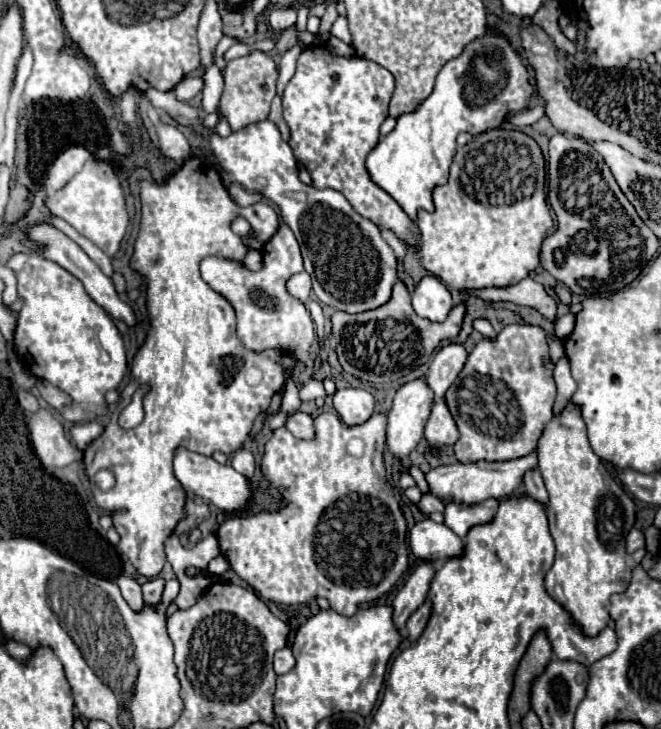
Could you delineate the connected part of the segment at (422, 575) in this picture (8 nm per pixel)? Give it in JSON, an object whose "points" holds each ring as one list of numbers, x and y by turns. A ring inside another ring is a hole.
{"points":[[425,561,425,565,419,565,407,579,407,583,403,585,403,589,397,593,397,597,393,599,393,621,395,627,399,631,405,629,405,623,409,619,409,615,423,605,427,591,429,591,429,583,433,579,433,563]]}

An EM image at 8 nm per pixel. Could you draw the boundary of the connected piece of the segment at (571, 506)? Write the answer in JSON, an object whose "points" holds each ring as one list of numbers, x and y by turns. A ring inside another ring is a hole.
{"points":[[569,405,561,417,553,417,547,423,539,439,537,451,539,451,539,471,549,491,549,507,547,507,549,531,557,547,555,563,545,575,545,589,571,615,573,623,581,629,583,635,595,637,607,627,611,619,609,617,611,595,627,589,631,581,633,565,629,561,629,555,625,553,625,537,633,529,637,509,635,509,633,499,621,489,623,485,613,477,613,473,593,453,587,441,585,423,581,421,577,407]]}

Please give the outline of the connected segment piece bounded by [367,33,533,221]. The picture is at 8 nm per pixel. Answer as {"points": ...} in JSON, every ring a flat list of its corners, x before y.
{"points":[[487,33,475,39,457,59,445,63,435,79,433,93,413,113,401,115,395,129,367,155,371,181,387,191,411,221,417,221,419,209,435,209,431,191,447,181,457,135,461,131,475,135,501,127,507,113,527,107,531,93,529,73,505,37]]}

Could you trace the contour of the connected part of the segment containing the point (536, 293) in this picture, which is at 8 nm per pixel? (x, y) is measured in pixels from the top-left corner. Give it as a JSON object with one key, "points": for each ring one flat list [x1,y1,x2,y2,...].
{"points":[[527,277,521,283,511,285,511,287,491,287,491,289,481,289,481,291,473,291,473,293,477,297,481,297,485,301,493,301,493,303,511,301,515,305,533,307,549,321,555,321,555,301,531,277]]}

